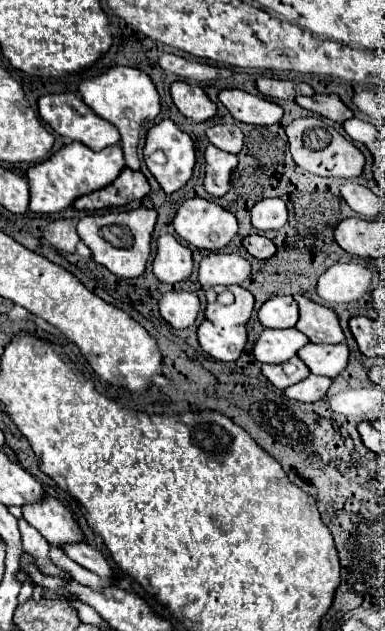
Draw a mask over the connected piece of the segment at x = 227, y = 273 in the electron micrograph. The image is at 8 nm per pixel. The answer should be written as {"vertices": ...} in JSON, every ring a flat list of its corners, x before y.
{"vertices":[[209,253,201,259,197,279,203,289,215,285,233,285,243,283,251,275,251,265,241,255,227,253]]}

